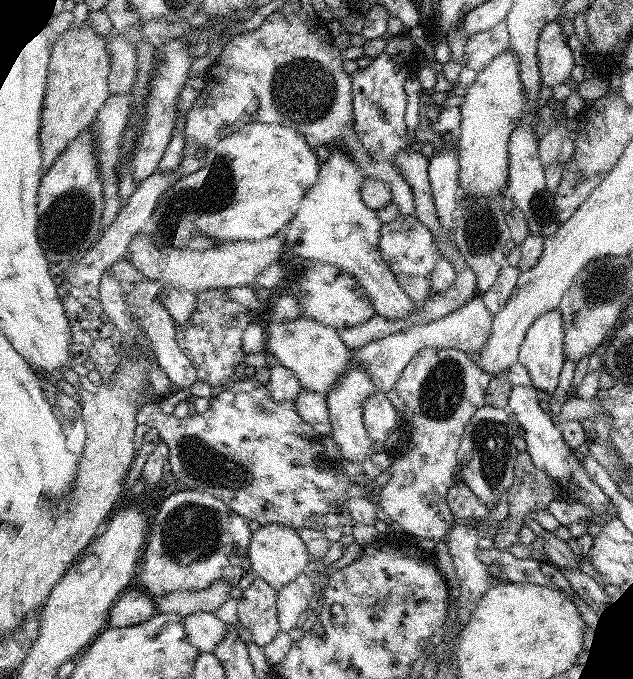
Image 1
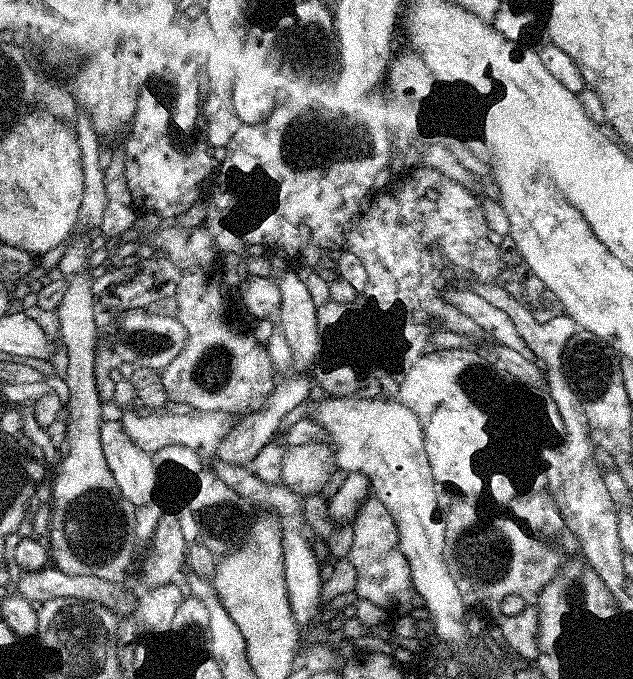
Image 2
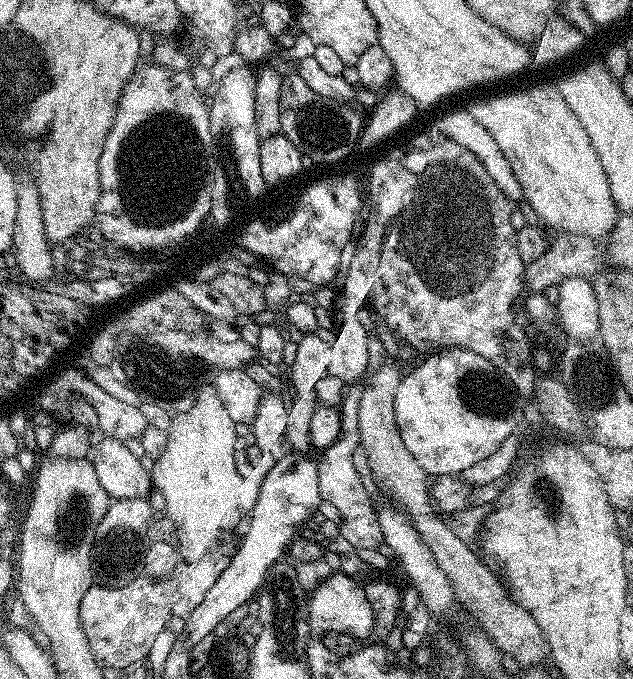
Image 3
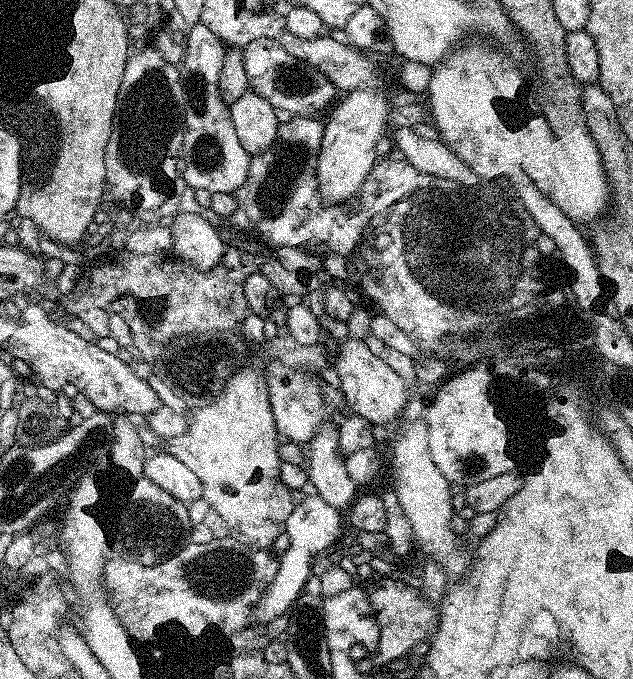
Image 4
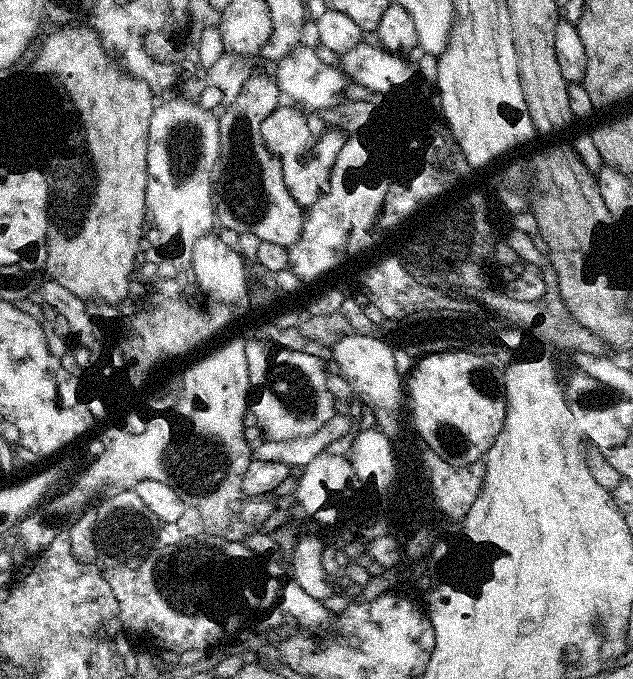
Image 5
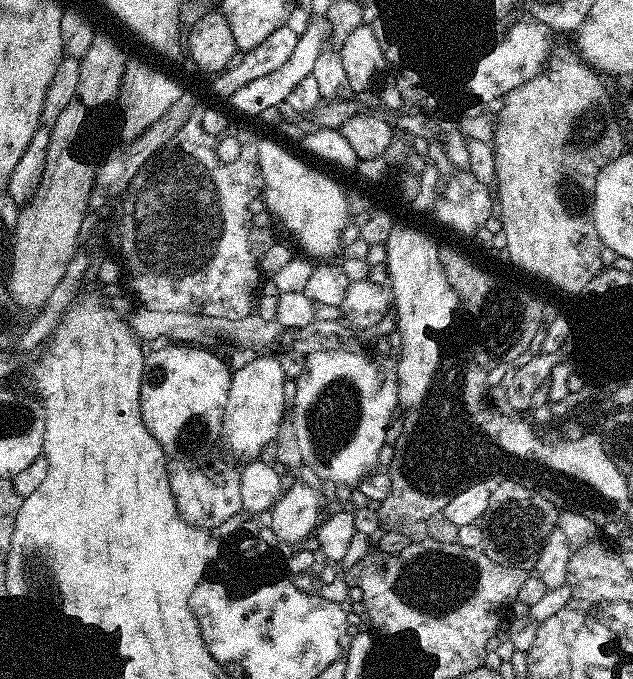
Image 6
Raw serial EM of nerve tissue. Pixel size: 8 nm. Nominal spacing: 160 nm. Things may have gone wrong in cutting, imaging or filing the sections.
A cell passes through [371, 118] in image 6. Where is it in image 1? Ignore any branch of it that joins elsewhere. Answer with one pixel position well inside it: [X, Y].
[258, 610]

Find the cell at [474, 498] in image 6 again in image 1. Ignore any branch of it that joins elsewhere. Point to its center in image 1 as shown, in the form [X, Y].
[539, 347]

